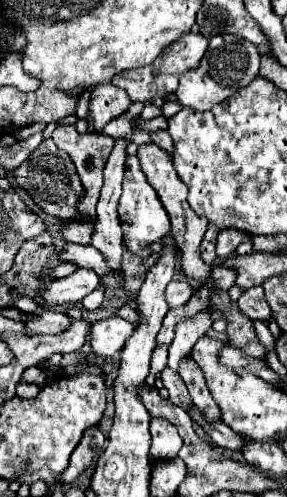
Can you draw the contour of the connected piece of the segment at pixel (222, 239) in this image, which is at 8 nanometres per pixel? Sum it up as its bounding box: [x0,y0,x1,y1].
[216,229,246,259]

